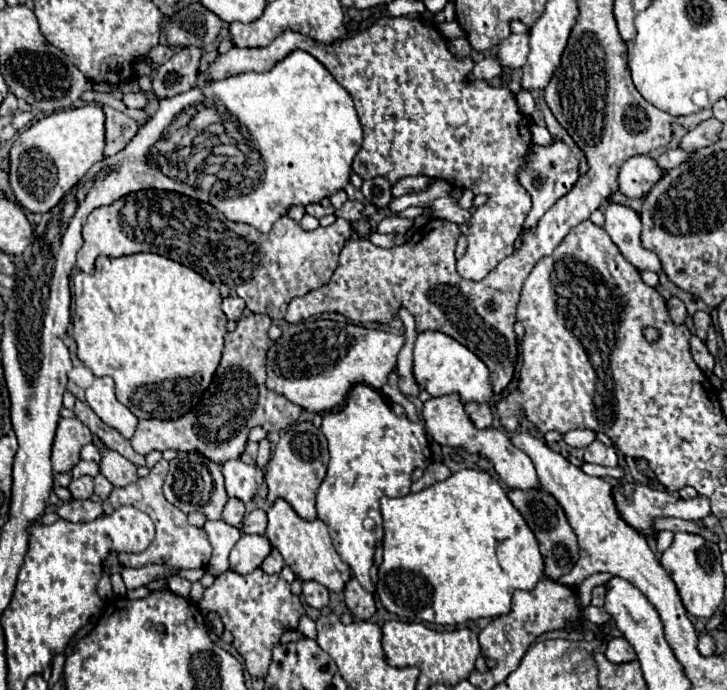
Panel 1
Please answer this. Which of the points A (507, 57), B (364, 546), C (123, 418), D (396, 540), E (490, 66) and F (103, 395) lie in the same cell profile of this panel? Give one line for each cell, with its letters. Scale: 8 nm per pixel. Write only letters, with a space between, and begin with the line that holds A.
A
B
C F
D
E

